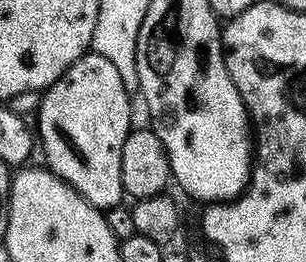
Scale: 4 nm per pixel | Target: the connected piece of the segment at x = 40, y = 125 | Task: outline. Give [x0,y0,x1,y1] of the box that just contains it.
[35,53,134,208]

